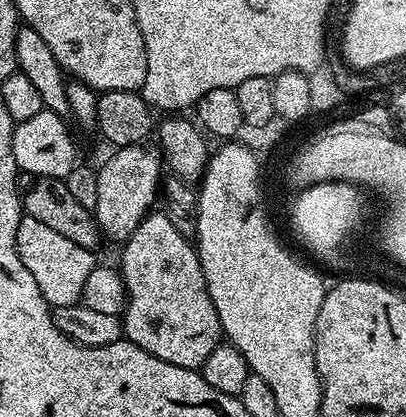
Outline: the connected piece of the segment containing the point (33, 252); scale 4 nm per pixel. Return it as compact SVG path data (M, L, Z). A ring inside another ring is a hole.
M22 214L17 234L17 252L39 284L39 293L49 302L50 308L71 307L80 304L83 284L95 266L94 252L87 247L75 245L75 241L67 241L55 229L35 221L35 217Z

